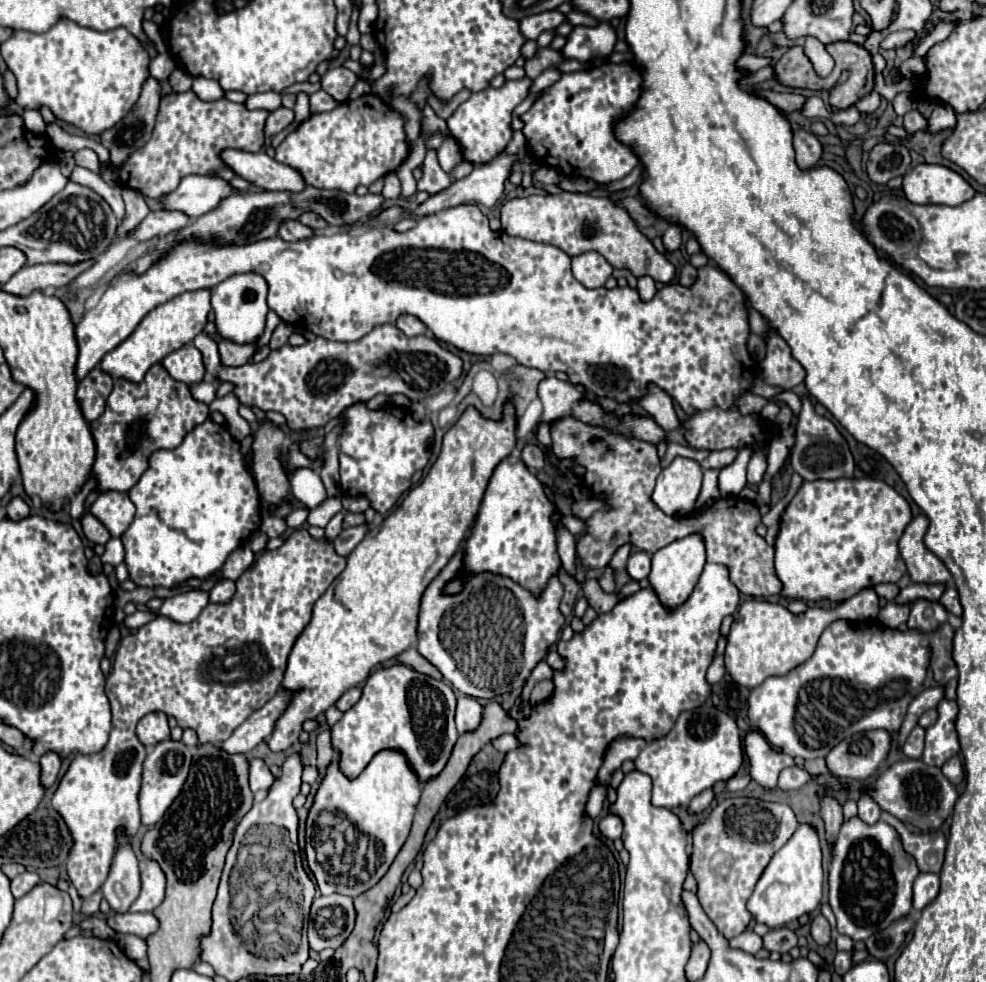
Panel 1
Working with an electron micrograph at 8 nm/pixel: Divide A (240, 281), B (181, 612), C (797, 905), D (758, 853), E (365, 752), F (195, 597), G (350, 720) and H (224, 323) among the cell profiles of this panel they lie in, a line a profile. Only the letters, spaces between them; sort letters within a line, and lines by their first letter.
A H
B F
C
D
E G

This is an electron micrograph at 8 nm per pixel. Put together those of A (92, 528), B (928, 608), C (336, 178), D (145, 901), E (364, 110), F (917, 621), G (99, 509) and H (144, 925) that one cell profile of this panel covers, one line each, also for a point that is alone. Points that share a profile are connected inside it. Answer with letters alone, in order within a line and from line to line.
A
B F
C E
D
G
H

